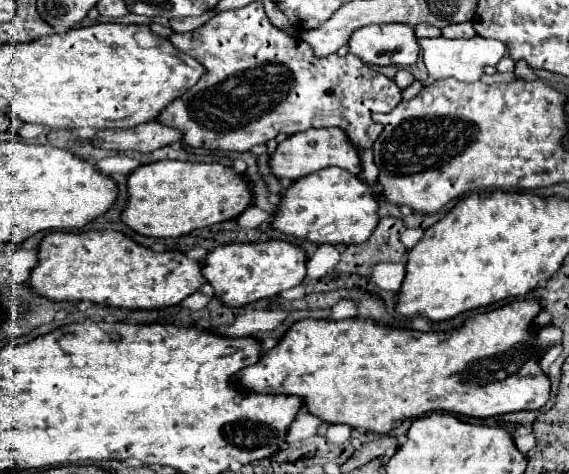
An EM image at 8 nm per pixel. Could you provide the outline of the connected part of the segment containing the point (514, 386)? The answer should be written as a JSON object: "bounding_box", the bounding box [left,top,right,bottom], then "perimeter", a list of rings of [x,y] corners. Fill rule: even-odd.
{"bounding_box":[235,300,551,432],"perimeter":[[[515,300],[515,302],[505,304],[503,308],[497,308],[497,310],[485,312],[485,314],[469,316],[469,320],[459,330],[453,330],[453,332],[417,332],[417,330],[389,328],[389,326],[381,326],[373,320],[363,320],[363,318],[349,318],[349,320],[339,320],[339,322],[337,320],[311,320],[311,318],[307,318],[307,320],[295,322],[285,332],[285,336],[279,340],[279,344],[275,348],[261,354],[259,362],[239,370],[239,374],[235,374],[235,384],[239,388],[251,390],[251,392],[301,396],[307,412],[321,418],[323,422],[347,424],[351,428],[361,428],[361,430],[367,430],[367,432],[391,432],[403,420],[417,418],[417,416],[423,416],[423,414],[429,414],[429,412],[451,412],[451,414],[463,414],[463,416],[471,416],[471,418],[489,418],[489,416],[519,412],[519,410],[539,410],[541,406],[547,404],[549,386],[551,386],[547,374],[541,372],[541,368],[537,364],[539,350],[537,350],[537,346],[531,338],[531,322],[539,312],[541,312],[539,300]]]}

